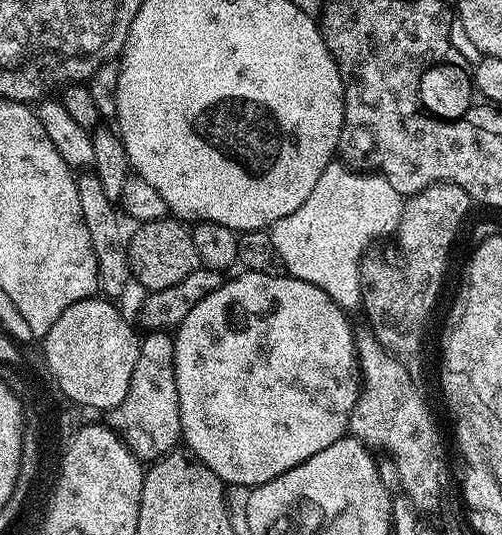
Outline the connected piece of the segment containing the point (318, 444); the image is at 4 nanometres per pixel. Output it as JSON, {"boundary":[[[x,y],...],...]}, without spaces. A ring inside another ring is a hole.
{"boundary":[[[215,289],[215,291],[204,296],[199,302],[195,302],[195,306],[191,306],[191,310],[181,320],[181,323],[177,325],[175,335],[173,336],[173,377],[175,378],[175,390],[177,391],[177,401],[179,402],[179,422],[181,423],[180,439],[183,441],[184,447],[196,459],[208,466],[220,478],[222,484],[226,486],[240,486],[242,489],[252,490],[257,485],[271,482],[279,474],[283,474],[287,470],[299,466],[307,458],[319,454],[319,450],[327,450],[327,446],[331,446],[336,440],[342,439],[346,435],[349,414],[357,401],[359,380],[354,372],[357,362],[355,331],[353,332],[344,315],[346,316],[346,313],[343,311],[341,305],[333,301],[323,290],[320,292],[219,292]]]}

